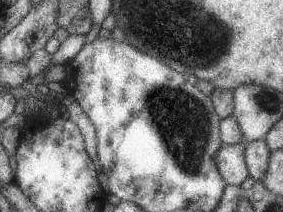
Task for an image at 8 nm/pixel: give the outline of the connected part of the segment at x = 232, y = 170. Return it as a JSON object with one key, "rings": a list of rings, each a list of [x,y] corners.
{"rings":[[[245,143],[222,144],[214,154],[214,163],[225,185],[240,185],[249,173],[244,161]]]}

